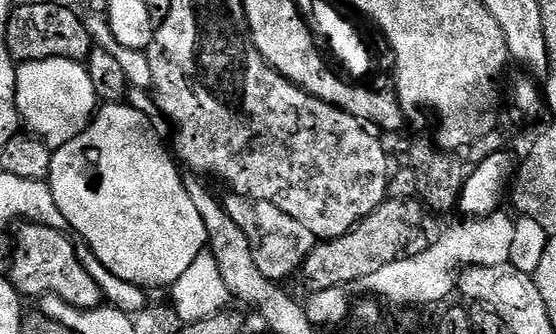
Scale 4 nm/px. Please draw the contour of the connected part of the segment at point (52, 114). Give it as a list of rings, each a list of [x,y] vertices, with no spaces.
[[[51,58],[17,65],[16,107],[21,123],[40,141],[55,148],[65,146],[84,131],[98,109],[98,99],[88,71],[81,63]]]

